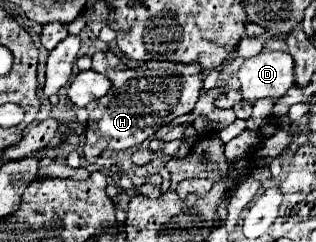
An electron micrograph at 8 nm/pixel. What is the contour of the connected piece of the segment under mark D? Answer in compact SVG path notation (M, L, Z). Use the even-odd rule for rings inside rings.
M260 52L244 60L238 80L244 100L254 102L264 96L278 100L294 84L294 60L288 52Z

